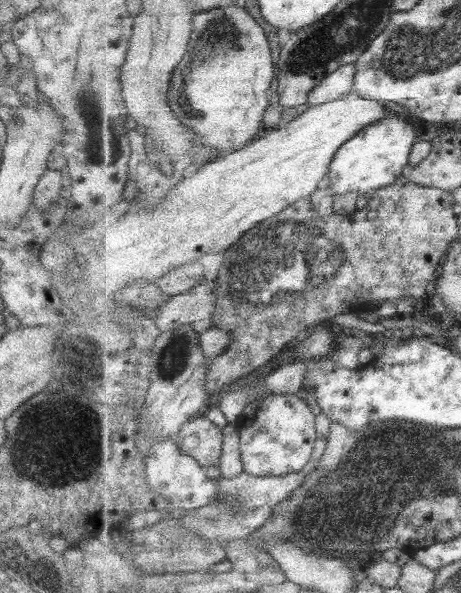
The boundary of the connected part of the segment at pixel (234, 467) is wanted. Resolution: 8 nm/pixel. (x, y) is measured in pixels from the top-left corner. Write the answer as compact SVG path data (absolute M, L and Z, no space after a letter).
M239 422L228 424L225 427L225 449L220 469L224 477L239 477L245 471L242 450L242 429Z

